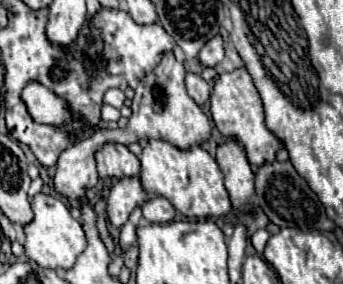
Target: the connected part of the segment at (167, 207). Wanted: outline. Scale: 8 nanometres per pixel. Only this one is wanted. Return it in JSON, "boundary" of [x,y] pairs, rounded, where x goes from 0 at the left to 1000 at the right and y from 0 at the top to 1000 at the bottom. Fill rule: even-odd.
{"boundary":[[[452,687],[417,722],[417,764],[440,785],[493,785],[510,764],[510,736],[481,694]]]}

